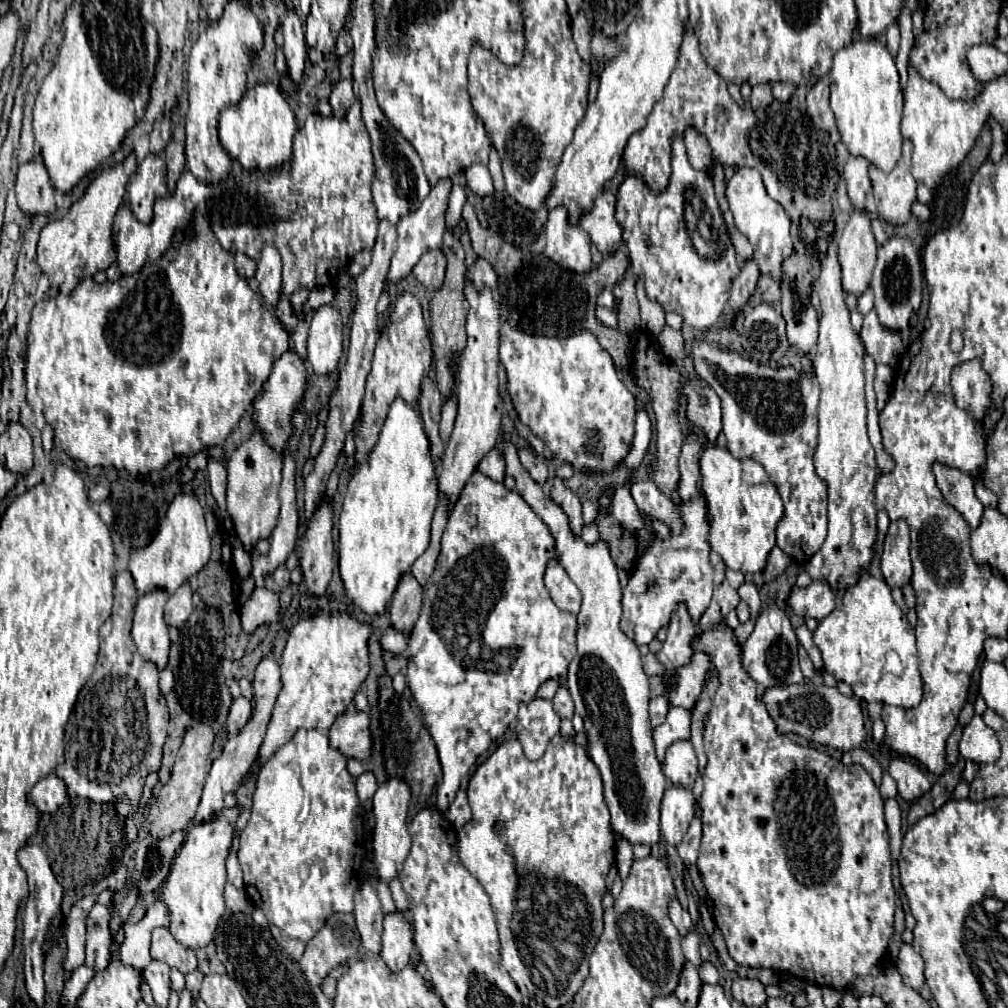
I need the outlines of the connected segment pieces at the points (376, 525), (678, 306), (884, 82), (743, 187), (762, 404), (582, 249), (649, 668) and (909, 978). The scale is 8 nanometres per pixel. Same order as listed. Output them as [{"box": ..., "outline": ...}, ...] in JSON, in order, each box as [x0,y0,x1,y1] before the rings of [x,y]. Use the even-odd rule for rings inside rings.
[{"box":[339,399,437,615],"outline":[[[395,399],[385,425],[379,433],[377,445],[369,453],[369,459],[351,477],[343,511],[339,517],[339,573],[343,579],[345,595],[367,615],[383,615],[397,591],[397,585],[405,573],[409,573],[413,561],[429,547],[431,517],[437,507],[437,477],[435,465],[429,455],[429,441],[423,431],[423,421],[417,409],[403,399]]]},{"box":[615,135,741,331],"outline":[[[675,135],[671,147],[673,147],[671,149],[673,173],[671,173],[669,185],[663,191],[655,193],[651,187],[641,185],[641,179],[637,179],[637,173],[627,175],[617,187],[615,219],[623,229],[623,241],[629,249],[631,269],[645,283],[647,297],[661,303],[661,307],[665,311],[679,313],[689,327],[693,327],[697,331],[705,331],[711,325],[715,325],[719,315],[723,313],[723,309],[729,301],[731,283],[739,275],[741,267],[737,265],[737,255],[729,243],[727,243],[725,251],[721,253],[721,257],[715,261],[697,255],[691,239],[687,237],[685,219],[683,219],[683,193],[689,187],[689,183],[697,189],[697,193],[705,201],[711,217],[721,217],[721,211],[719,211],[719,205],[715,199],[713,181],[711,181],[709,173],[699,171],[689,163],[687,149],[683,145],[683,137]],[[665,207],[673,209],[679,219],[679,229],[671,239],[663,237],[657,229],[657,215]]]},{"box":[831,37,903,171],"outline":[[[867,37],[853,41],[837,51],[833,59],[831,77],[831,109],[839,127],[841,141],[851,155],[861,155],[881,171],[893,169],[901,157],[901,113],[903,89],[899,85],[899,71],[895,57],[881,39]]]},{"box":[727,167,795,281],"outline":[[[749,167],[737,169],[735,175],[727,181],[727,201],[735,217],[735,227],[753,245],[753,251],[755,251],[753,259],[757,261],[759,271],[763,275],[771,275],[775,281],[781,281],[783,261],[795,253],[793,237],[791,237],[791,221],[787,213],[781,209],[781,205],[767,195],[759,171]]]},{"box":[691,337,827,565],"outline":[[[703,337],[695,339],[691,347],[691,359],[697,377],[701,381],[707,381],[707,385],[721,399],[723,433],[727,437],[727,449],[737,459],[753,459],[761,463],[783,499],[785,517],[781,525],[777,525],[777,547],[785,551],[795,563],[805,565],[809,557],[813,557],[813,553],[821,549],[827,537],[827,489],[813,469],[813,453],[817,447],[817,407],[819,407],[817,383],[797,373],[793,367],[773,369],[773,367],[751,363],[739,353],[713,347]]]},{"box":[545,207,591,273],"outline":[[[555,207],[549,211],[545,223],[547,235],[547,257],[565,269],[573,269],[577,273],[587,273],[591,269],[591,253],[589,253],[589,235],[569,221],[569,213],[565,207]]]},{"box":[643,653,663,675],"outline":[[[647,653],[643,657],[643,669],[646,675],[661,675],[663,669],[661,669],[661,663],[657,661],[657,657],[653,653]]]},{"box":[897,945,925,993],"outline":[[[911,945],[901,947],[897,967],[899,967],[903,981],[911,989],[915,989],[919,993],[925,987],[925,961],[921,959],[921,955]]]}]

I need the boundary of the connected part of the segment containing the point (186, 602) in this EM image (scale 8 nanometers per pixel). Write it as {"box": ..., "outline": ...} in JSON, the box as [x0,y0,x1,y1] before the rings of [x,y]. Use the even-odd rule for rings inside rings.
{"box":[165,583,193,627],"outline":[[[183,583],[167,601],[165,605],[165,621],[169,625],[175,625],[175,627],[181,627],[189,615],[193,613],[193,591],[189,587],[189,583]]]}

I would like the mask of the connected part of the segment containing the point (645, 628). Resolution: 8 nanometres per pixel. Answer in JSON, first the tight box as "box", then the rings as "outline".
{"box":[621,491,713,645],"outline":[[[703,491],[679,507],[683,529],[679,535],[655,541],[651,549],[637,559],[635,571],[629,575],[629,583],[623,589],[623,617],[621,631],[635,639],[635,645],[651,643],[659,627],[667,627],[673,611],[683,603],[697,625],[703,611],[710,604],[713,594],[713,567],[709,563],[709,509]]]}

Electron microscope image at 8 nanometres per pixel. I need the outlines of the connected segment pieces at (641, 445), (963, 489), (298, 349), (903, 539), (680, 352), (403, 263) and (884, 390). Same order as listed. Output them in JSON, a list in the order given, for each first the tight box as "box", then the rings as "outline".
[{"box":[625,409,651,469],"outline":[[[641,409],[637,413],[637,425],[635,425],[635,437],[633,437],[633,445],[629,455],[625,457],[625,463],[629,469],[637,469],[641,459],[645,457],[647,449],[649,449],[649,441],[651,441],[651,421],[645,409]]]},{"box":[933,463,983,527],"outline":[[[939,463],[933,465],[933,473],[945,501],[953,505],[971,527],[977,527],[983,513],[983,505],[977,501],[973,493],[971,475],[947,465],[939,465]]]},{"box":[291,317,309,363],"outline":[[[301,317],[301,325],[297,325],[297,329],[295,329],[293,335],[291,335],[291,339],[293,339],[293,349],[295,349],[295,353],[301,357],[303,363],[307,363],[307,349],[305,349],[307,329],[309,329],[309,317]]]},{"box":[881,519,911,587],"outline":[[[905,519],[889,525],[889,533],[883,543],[881,571],[889,587],[903,587],[911,581],[911,529]]]},{"box":[657,327,685,361],"outline":[[[663,327],[663,331],[657,337],[665,357],[669,357],[671,361],[683,359],[685,357],[685,347],[683,347],[683,335],[681,331],[675,331],[671,327]]]},{"box":[389,169,465,281],"outline":[[[465,169],[457,171],[455,175],[441,179],[429,193],[429,197],[421,203],[421,207],[413,213],[409,213],[407,217],[403,217],[397,223],[397,251],[391,259],[391,269],[389,269],[389,281],[399,281],[403,277],[407,277],[415,263],[421,259],[421,255],[425,251],[431,249],[441,249],[441,241],[443,241],[443,233],[445,233],[445,211],[447,211],[447,201],[449,201],[449,191],[453,185],[461,185],[465,187]]]},{"box":[875,365,893,411],"outline":[[[877,365],[875,375],[875,393],[877,393],[877,409],[881,411],[889,393],[893,389],[893,367],[889,365]]]}]

